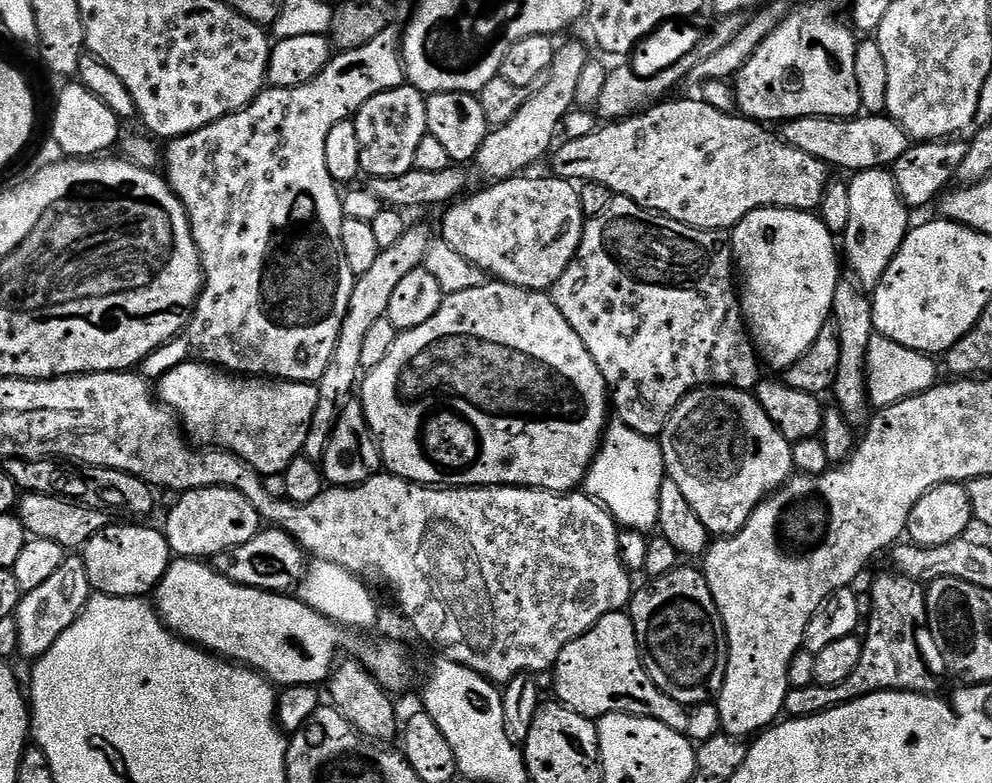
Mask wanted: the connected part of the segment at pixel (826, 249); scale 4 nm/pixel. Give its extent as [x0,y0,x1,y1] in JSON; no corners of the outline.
[730,208,842,370]

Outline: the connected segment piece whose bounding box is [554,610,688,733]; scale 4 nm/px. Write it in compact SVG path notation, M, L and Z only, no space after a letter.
M621 610L606 614L586 634L574 638L574 642L570 642L566 646L566 650L562 650L554 669L554 675L556 675L555 699L564 707L574 710L578 714L589 718L599 718L615 712L631 716L645 716L670 726L670 730L678 730L682 733L686 730L688 708L674 702L674 698L662 694L662 690L658 690L658 686L654 686L640 657L634 622L627 611Z

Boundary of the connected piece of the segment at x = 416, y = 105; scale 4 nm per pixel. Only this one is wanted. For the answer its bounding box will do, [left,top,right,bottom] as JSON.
[354,86,428,178]

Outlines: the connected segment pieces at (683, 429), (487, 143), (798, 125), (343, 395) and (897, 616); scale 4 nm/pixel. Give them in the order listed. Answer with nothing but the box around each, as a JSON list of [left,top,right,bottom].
[[658,386,794,538],[474,43,590,181],[781,114,911,173],[303,223,434,461],[784,570,937,720]]

